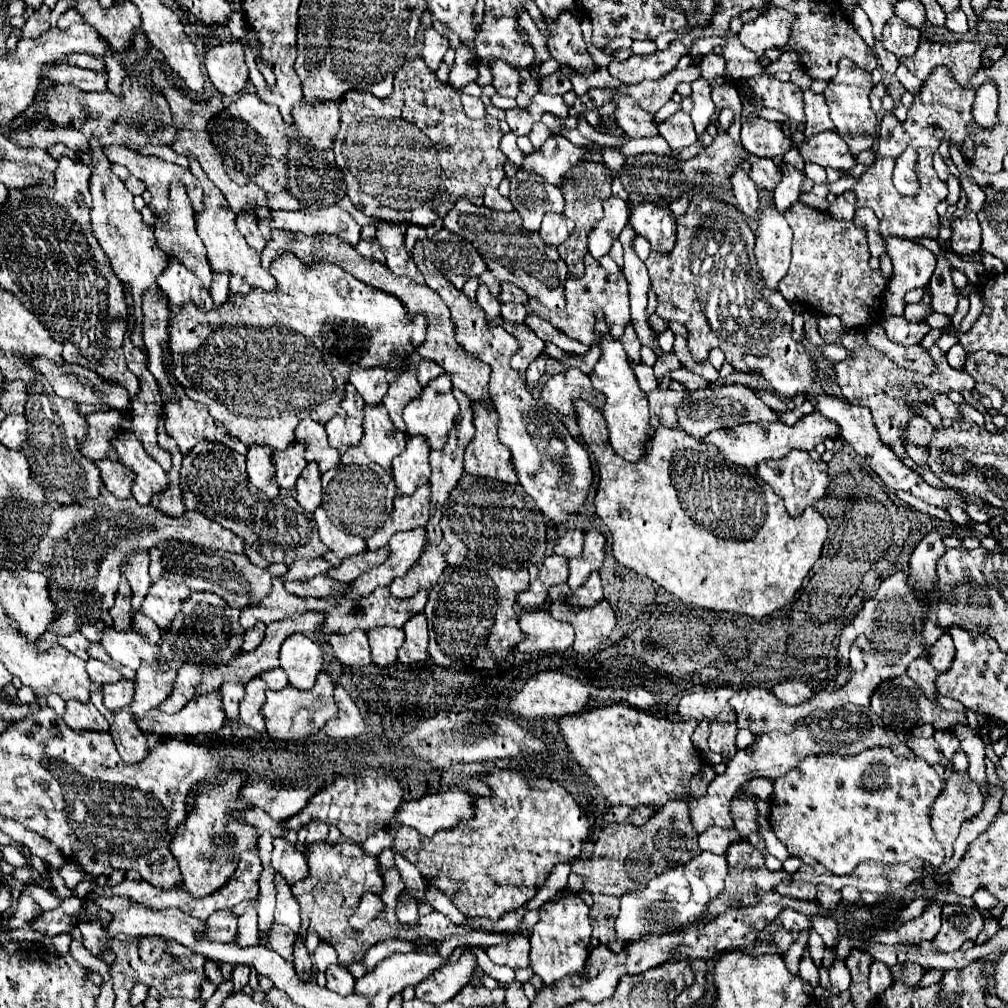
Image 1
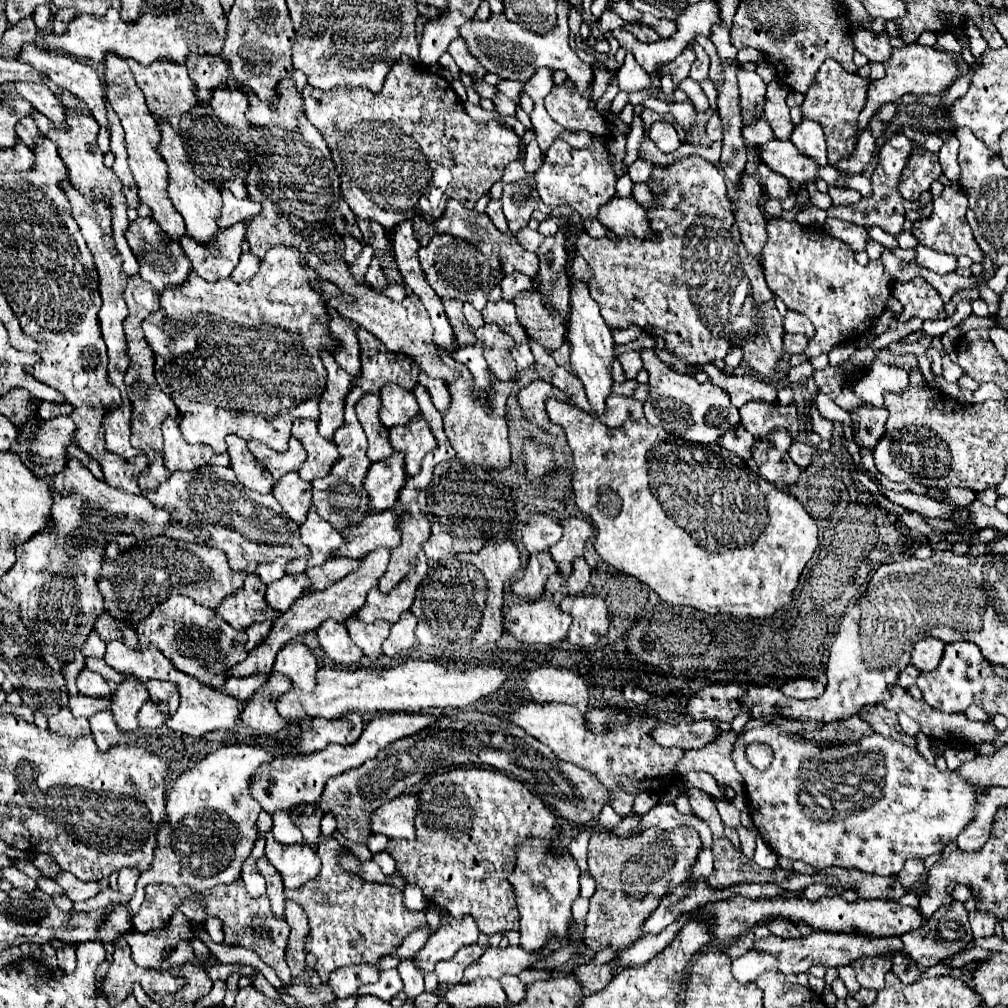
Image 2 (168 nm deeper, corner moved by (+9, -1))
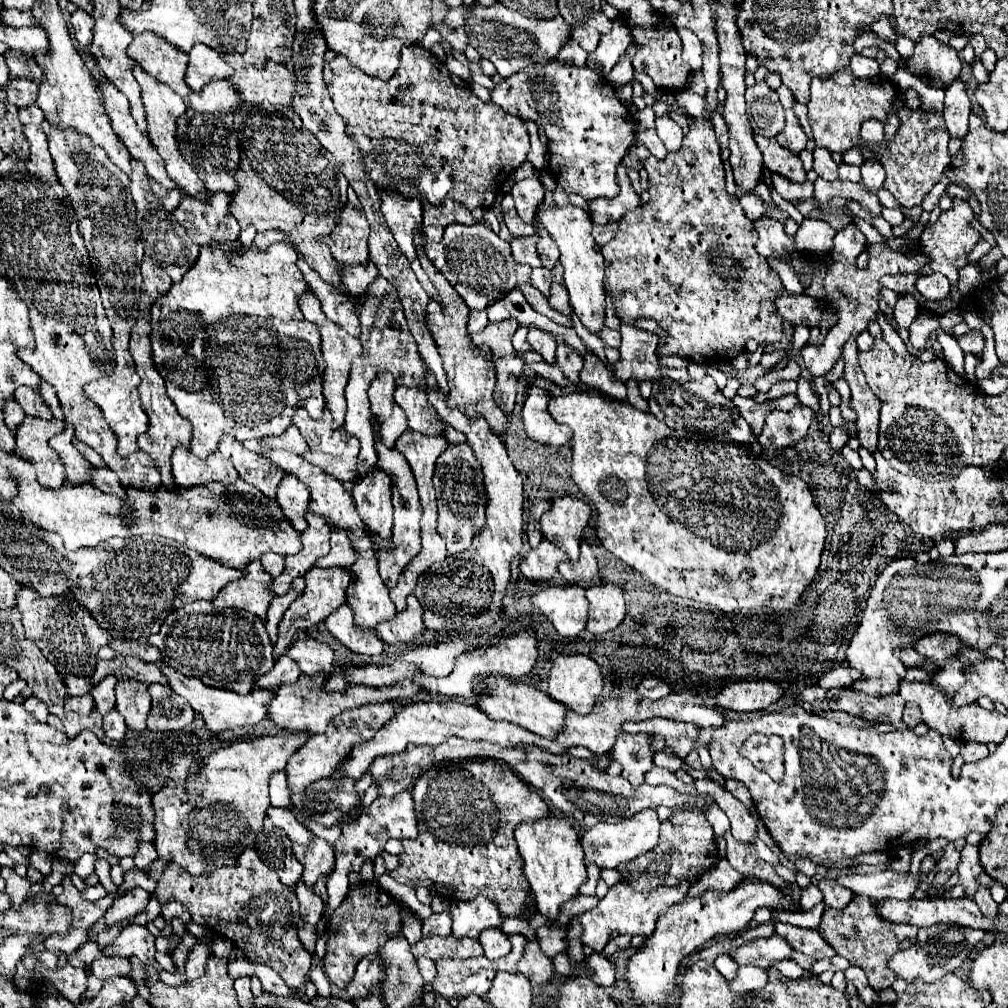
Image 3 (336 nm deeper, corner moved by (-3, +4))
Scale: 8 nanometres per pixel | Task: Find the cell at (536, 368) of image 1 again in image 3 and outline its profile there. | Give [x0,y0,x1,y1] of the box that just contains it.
[512,327,532,353]

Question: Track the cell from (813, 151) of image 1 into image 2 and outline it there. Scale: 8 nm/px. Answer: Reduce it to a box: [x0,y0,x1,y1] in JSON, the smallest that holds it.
[760,140,818,182]

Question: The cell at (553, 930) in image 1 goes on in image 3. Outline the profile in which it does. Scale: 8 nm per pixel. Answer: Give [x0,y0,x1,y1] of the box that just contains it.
[516,817,588,921]

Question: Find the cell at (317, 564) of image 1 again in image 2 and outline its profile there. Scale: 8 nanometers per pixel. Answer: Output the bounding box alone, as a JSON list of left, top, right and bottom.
[256,560,288,584]

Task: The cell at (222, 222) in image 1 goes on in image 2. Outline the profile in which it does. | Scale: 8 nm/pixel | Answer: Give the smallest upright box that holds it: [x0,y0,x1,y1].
[158,122,222,244]

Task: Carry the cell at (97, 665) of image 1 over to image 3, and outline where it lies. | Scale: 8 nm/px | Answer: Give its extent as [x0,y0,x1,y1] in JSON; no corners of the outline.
[90,675,116,715]

